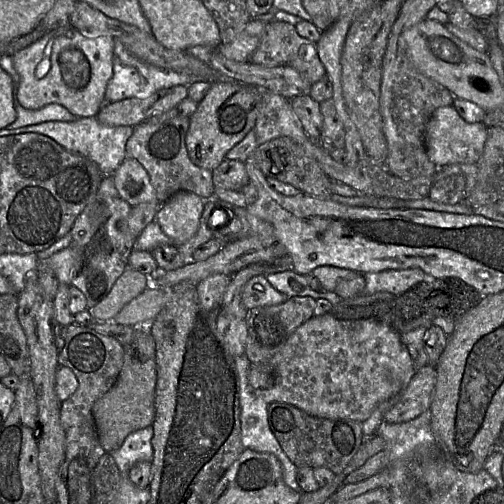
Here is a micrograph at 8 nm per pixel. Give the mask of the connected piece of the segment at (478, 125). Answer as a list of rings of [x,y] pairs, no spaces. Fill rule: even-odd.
[[[452,105],[439,107],[433,112],[424,134],[427,155],[438,168],[451,164],[477,164],[486,139],[487,127],[482,122],[466,122]]]

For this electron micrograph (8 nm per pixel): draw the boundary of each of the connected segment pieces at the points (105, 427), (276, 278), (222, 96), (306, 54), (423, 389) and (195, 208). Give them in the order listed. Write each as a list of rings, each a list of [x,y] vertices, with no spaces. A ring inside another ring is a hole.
[[[147,325],[138,328],[133,340],[124,347],[123,365],[115,384],[92,406],[98,438],[106,452],[117,450],[130,433],[153,423],[156,384],[155,342]]]
[[[293,270],[270,273],[266,275],[266,278],[274,289],[288,297],[307,296],[314,300],[325,299],[332,305],[335,305],[342,300],[334,292],[318,292],[311,289],[306,275],[298,274]]]
[[[215,81],[196,111],[189,118],[186,149],[191,161],[204,169],[213,170],[225,159],[227,152],[253,129],[262,105],[259,88],[236,81]]]
[[[278,20],[267,23],[260,43],[248,62],[266,67],[290,66],[310,85],[326,75],[326,70],[318,57],[317,43],[301,37],[294,25]]]
[[[430,364],[418,370],[408,384],[400,400],[384,415],[389,424],[400,424],[411,421],[431,406],[437,371]]]
[[[180,191],[159,206],[155,220],[177,247],[190,240],[198,231],[204,199]]]

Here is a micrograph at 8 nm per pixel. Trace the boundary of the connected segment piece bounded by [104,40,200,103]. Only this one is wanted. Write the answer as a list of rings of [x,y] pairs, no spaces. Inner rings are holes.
[[[115,40],[113,50],[113,74],[107,85],[105,103],[131,97],[150,95],[160,89],[175,85],[189,86],[200,81],[188,74],[164,70],[140,61],[125,46]]]

